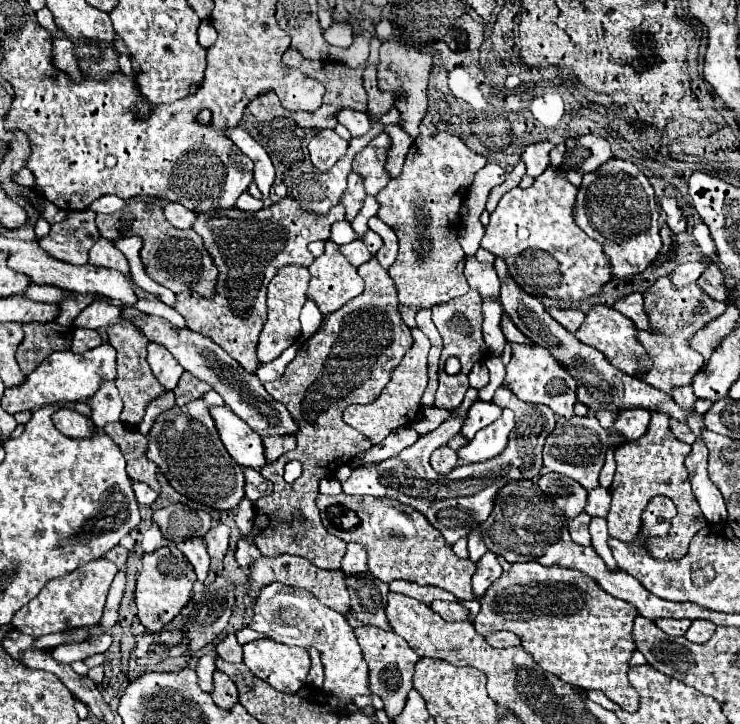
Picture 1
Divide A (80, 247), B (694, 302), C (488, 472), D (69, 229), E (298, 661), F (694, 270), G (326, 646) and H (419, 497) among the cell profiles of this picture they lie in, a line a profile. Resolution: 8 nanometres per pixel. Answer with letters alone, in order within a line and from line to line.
A D
B
C H
E
F
G

